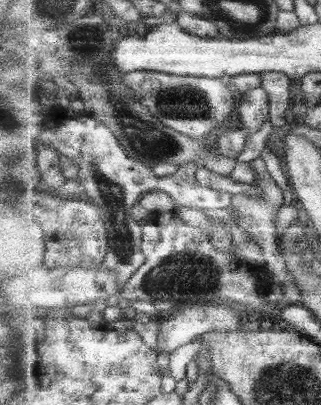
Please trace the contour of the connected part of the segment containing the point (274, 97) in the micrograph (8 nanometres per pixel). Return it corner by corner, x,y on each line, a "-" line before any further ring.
266,73
262,77
262,88
268,93
270,122
273,128
286,132
286,111
293,106
292,80
282,73

